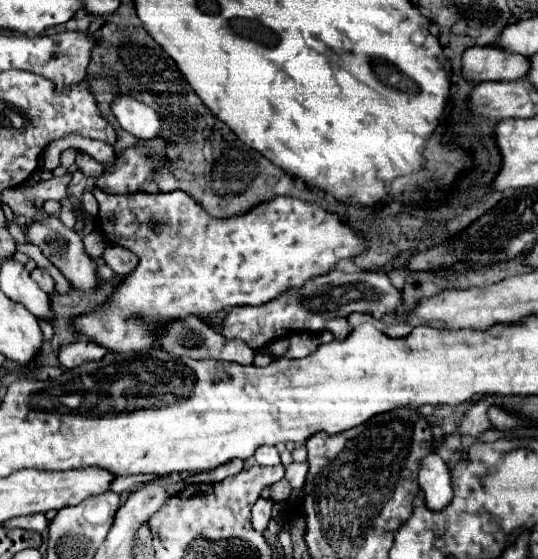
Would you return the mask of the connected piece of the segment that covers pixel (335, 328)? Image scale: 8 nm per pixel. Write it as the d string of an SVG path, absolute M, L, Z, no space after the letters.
M337 317L337 319L329 321L329 325L325 325L325 331L333 333L333 337L341 341L341 339L345 339L345 337L351 333L351 325L347 323L347 319L341 319L341 317Z

